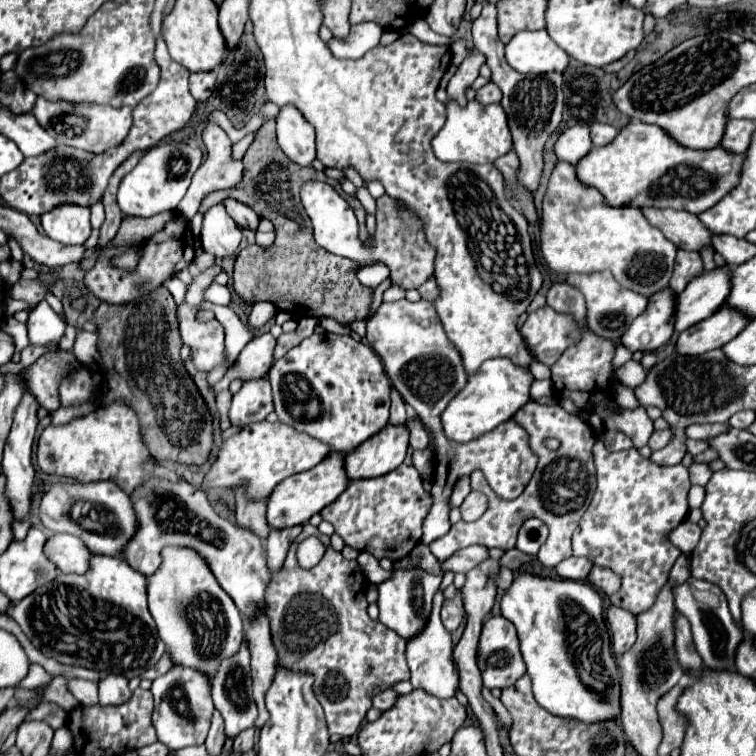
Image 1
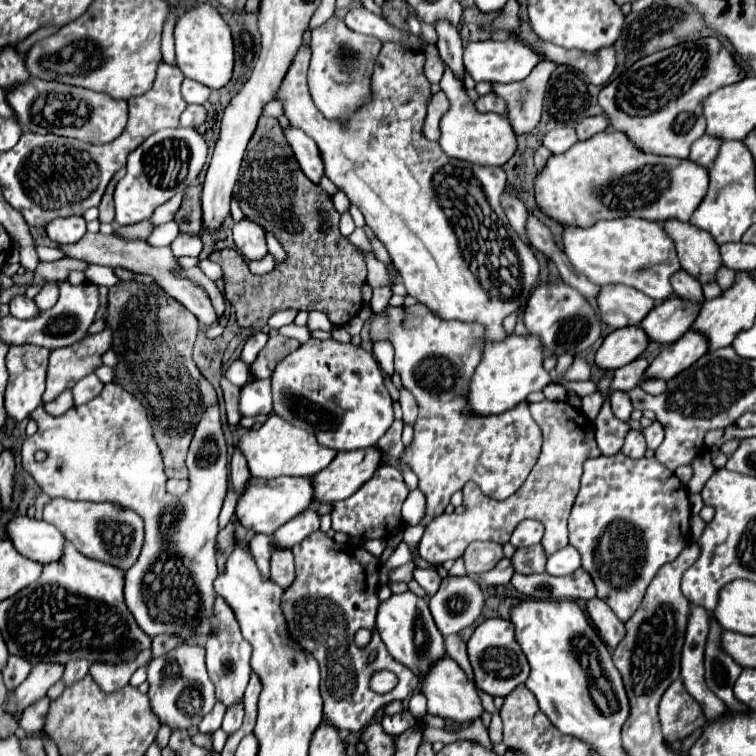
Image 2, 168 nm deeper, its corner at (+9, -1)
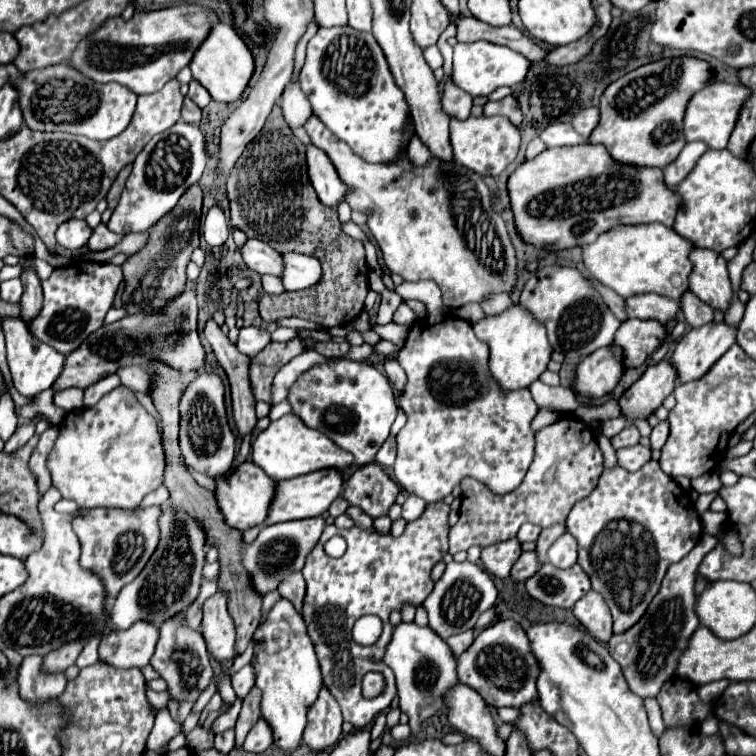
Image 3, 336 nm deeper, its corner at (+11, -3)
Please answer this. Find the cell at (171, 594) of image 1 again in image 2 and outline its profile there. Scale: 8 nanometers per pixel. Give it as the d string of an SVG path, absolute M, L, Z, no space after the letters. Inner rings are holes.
M105 384L103 392L83 406L73 406L61 416L49 416L39 404L29 418L39 424L37 434L23 442L23 468L35 478L41 490L49 498L67 498L67 500L89 500L89 502L115 502L123 508L131 508L145 520L145 544L137 564L127 570L125 574L125 604L133 614L135 622L147 636L157 634L181 634L185 642L195 642L197 638L207 638L211 634L211 610L215 600L213 582L217 578L217 564L215 564L215 536L219 532L217 518L223 506L223 498L227 492L227 442L223 436L221 420L219 420L219 406L209 406L201 420L195 426L189 454L187 454L187 468L189 468L189 490L179 498L169 496L166 490L165 470L163 458L153 438L153 428L149 424L147 410L143 404L131 396L119 384ZM43 450L47 458L37 462L33 454Z

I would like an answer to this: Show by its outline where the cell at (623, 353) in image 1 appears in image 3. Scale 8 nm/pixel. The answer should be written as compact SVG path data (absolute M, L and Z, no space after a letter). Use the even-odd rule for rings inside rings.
M631 424L631 426L623 428L617 436L613 436L611 438L611 444L613 444L615 450L619 450L619 448L625 448L625 446L635 446L639 442L639 438L641 438L639 430Z

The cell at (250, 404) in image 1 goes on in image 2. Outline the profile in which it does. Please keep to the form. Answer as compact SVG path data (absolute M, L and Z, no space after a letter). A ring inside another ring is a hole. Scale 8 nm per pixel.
M271 378L267 380L253 380L241 388L241 400L239 410L243 416L257 416L257 414L269 414L273 410L271 400Z

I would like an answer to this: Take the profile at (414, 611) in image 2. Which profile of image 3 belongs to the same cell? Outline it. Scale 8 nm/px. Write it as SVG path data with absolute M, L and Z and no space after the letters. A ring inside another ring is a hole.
M401 620L393 628L391 642L387 644L385 664L395 672L399 706L409 716L411 734L417 736L421 732L421 722L437 714L437 708L443 708L443 692L457 684L455 656L445 644L445 640L441 640L431 628Z

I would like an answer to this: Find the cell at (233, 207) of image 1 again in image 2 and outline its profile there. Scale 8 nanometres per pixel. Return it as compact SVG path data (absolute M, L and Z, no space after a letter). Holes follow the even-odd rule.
M247 218L233 226L233 240L235 240L237 250L247 260L261 260L269 254L267 242L265 242L265 232Z

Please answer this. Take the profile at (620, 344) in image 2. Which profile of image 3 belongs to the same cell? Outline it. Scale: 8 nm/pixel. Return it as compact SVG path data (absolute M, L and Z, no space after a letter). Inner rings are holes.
M615 344L609 348L599 348L577 366L577 376L573 382L575 392L587 398L601 398L609 394L623 376L623 360L625 354Z

